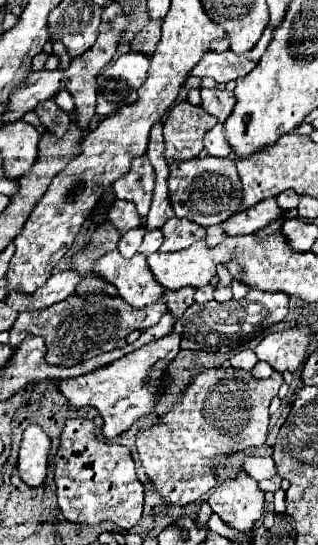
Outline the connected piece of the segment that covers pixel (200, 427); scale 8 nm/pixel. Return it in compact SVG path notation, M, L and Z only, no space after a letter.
M204 369L196 373L180 397L180 401L168 411L160 423L140 429L136 433L136 447L140 461L146 469L146 475L156 485L158 493L168 499L172 505L190 505L196 499L200 499L210 489L218 487L216 473L218 465L226 465L222 457L234 455L246 447L262 447L268 437L268 405L278 395L280 385L284 383L284 377L280 373L272 373L268 379L258 381L248 371L242 369Z

